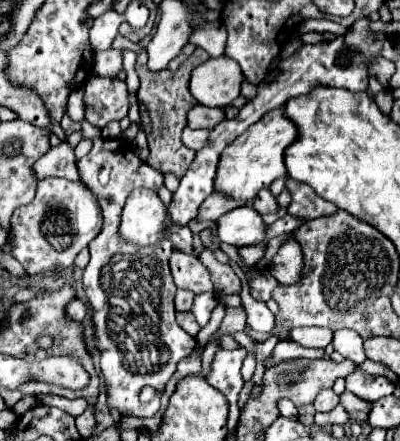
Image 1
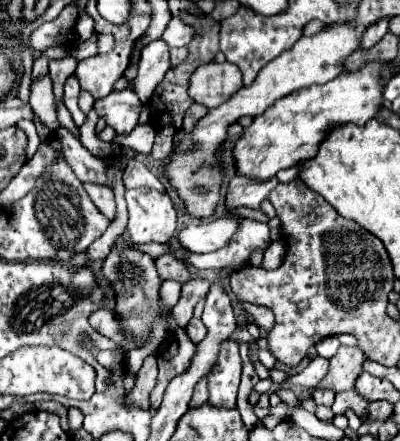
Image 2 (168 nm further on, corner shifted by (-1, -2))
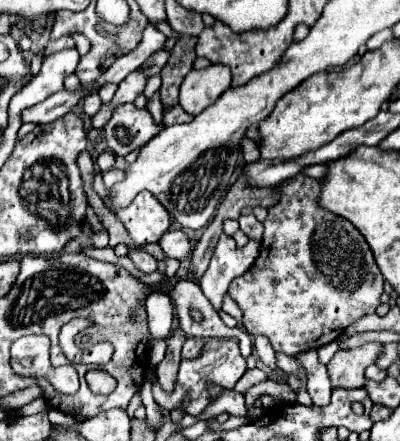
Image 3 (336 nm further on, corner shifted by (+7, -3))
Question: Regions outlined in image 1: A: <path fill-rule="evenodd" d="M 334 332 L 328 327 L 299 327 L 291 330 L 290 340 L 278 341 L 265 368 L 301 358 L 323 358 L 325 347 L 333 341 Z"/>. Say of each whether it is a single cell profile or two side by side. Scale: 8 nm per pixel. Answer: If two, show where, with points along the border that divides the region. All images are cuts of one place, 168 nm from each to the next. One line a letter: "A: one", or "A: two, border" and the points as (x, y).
A: two, border (290, 340), (295, 340), (305, 347), (317, 347), (323, 350)

